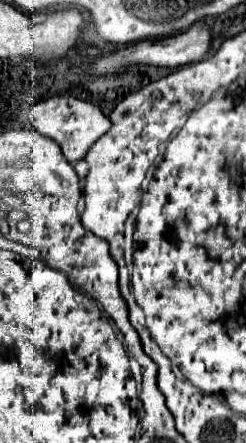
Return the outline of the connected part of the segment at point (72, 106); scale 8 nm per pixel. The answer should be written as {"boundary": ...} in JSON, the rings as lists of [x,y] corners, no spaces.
{"boundary":[[[51,96],[47,100],[33,104],[29,110],[29,118],[31,118],[33,130],[37,130],[41,136],[55,140],[63,156],[71,164],[77,164],[79,160],[83,160],[89,148],[93,146],[93,142],[111,128],[111,122],[95,104],[79,98],[71,98],[71,96]]]}

